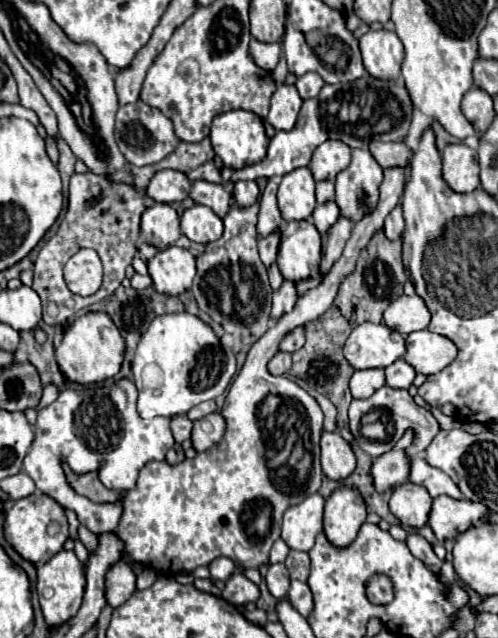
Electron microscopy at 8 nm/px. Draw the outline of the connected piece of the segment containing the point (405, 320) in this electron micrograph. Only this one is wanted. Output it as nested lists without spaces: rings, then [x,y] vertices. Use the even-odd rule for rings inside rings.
[[[400,296],[384,310],[388,328],[408,336],[414,330],[424,330],[430,324],[430,310],[420,296]]]

